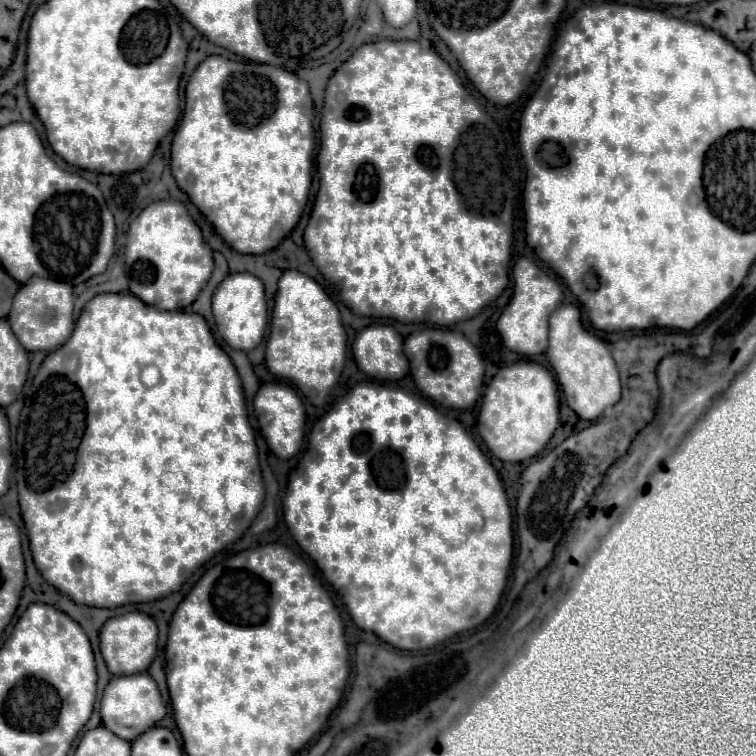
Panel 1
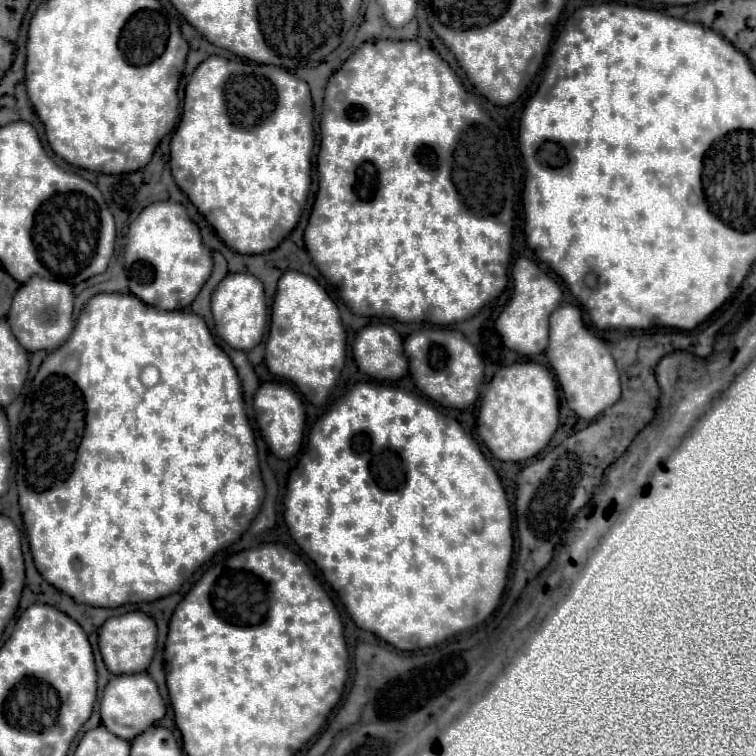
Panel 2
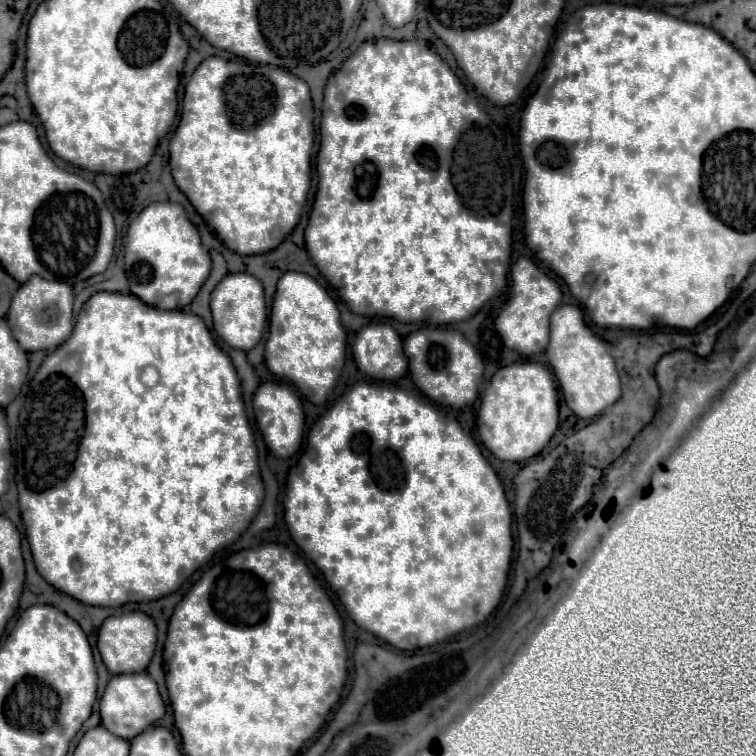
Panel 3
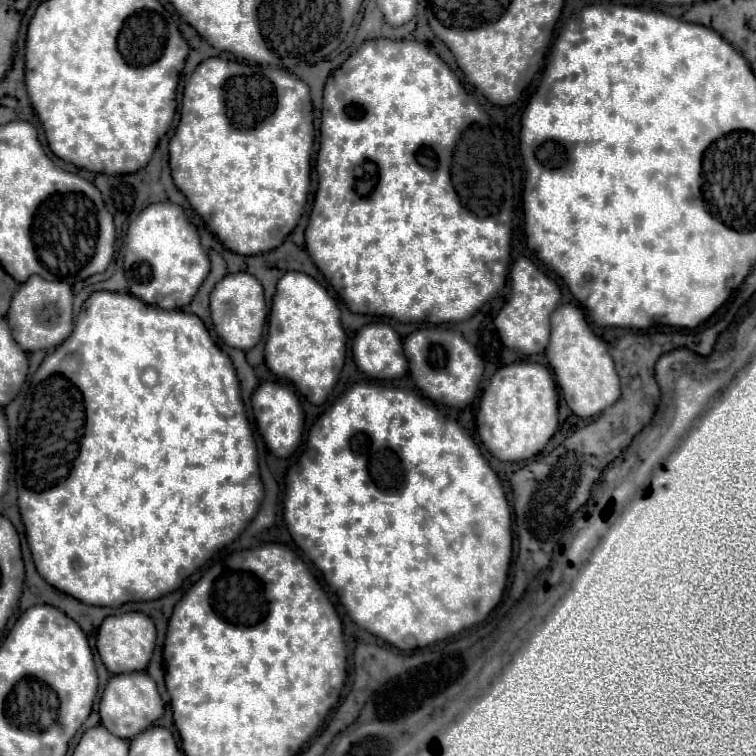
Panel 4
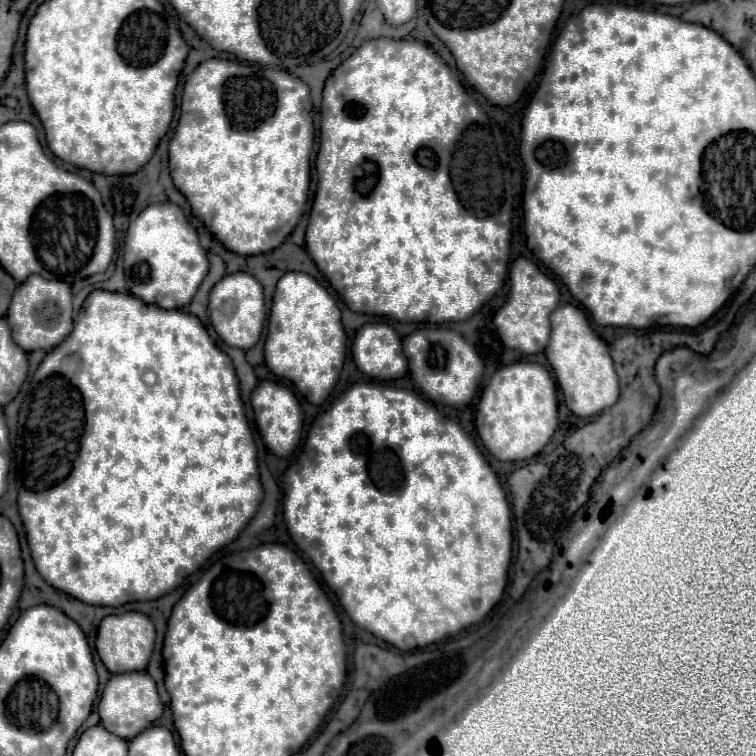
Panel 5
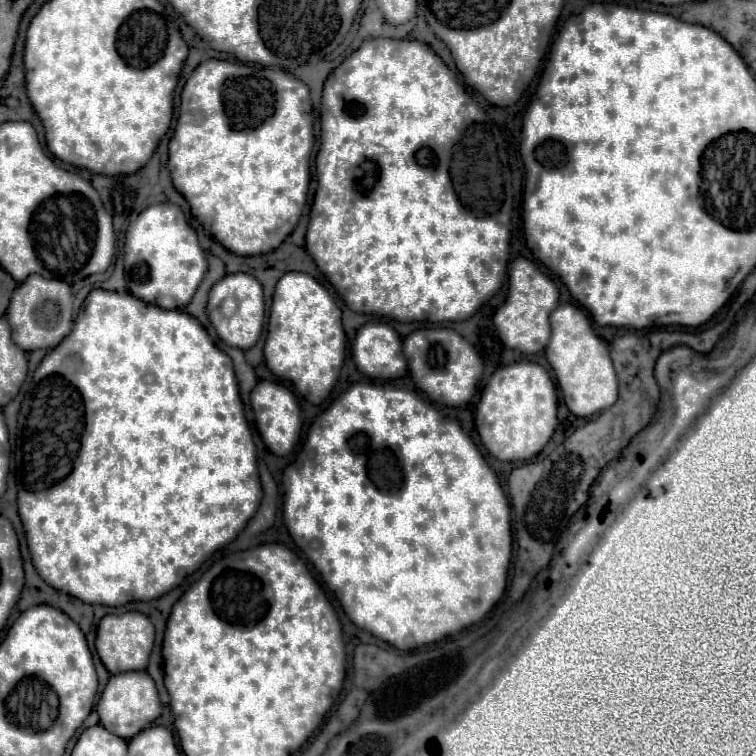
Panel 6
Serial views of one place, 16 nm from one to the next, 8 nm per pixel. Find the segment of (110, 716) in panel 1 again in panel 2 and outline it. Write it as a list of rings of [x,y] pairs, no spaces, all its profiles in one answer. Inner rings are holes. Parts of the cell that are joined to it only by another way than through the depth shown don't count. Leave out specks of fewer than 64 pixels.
[[[148,672],[140,674],[124,674],[124,676],[112,676],[108,682],[102,702],[100,702],[100,716],[102,724],[116,736],[124,740],[136,738],[140,732],[144,732],[148,726],[152,726],[156,720],[160,720],[166,714],[164,700],[158,692],[156,682],[148,676]]]

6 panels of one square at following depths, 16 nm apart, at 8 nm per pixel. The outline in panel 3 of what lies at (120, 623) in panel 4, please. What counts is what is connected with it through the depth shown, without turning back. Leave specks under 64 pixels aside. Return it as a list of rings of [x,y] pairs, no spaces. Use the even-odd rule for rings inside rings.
[[[126,612],[110,616],[98,630],[98,652],[112,674],[120,672],[144,672],[150,664],[156,646],[156,626],[144,612]]]

